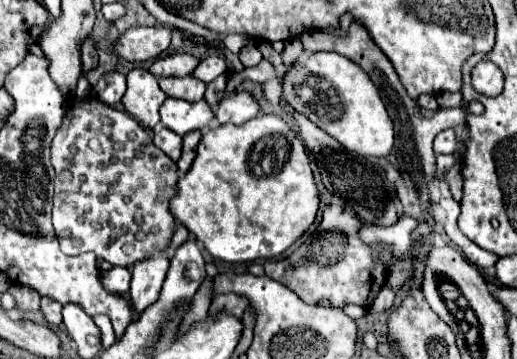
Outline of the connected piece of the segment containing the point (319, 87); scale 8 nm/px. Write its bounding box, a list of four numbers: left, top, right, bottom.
[282,51,394,157]

